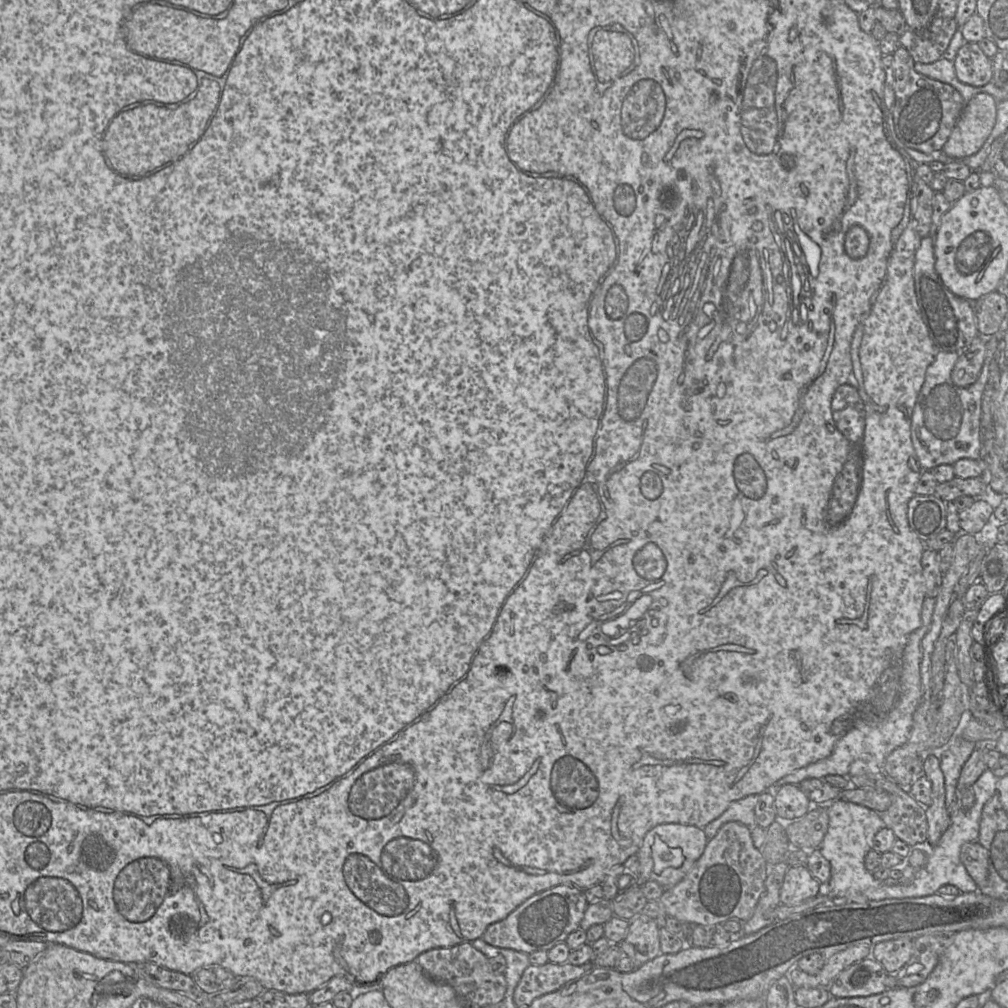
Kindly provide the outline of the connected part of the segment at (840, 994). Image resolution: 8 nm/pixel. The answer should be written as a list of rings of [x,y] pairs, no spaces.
[[[869,956],[842,970],[828,987],[831,996],[837,998],[866,997],[887,990],[885,979],[888,972],[883,965]]]

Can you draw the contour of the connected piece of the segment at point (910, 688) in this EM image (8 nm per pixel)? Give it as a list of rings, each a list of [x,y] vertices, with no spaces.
[[[926,597],[921,612],[921,626],[912,632],[904,648],[902,656],[902,673],[900,677],[899,698],[894,708],[883,715],[867,716],[858,719],[849,731],[836,744],[832,753],[806,767],[800,768],[778,780],[772,792],[785,784],[798,785],[805,779],[820,779],[827,775],[851,777],[883,771],[886,758],[898,747],[905,744],[909,738],[913,724],[913,715],[922,699],[922,681],[920,665],[922,660],[921,641],[932,623],[936,598]]]

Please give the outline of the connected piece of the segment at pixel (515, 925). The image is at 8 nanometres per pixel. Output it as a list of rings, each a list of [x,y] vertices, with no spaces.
[[[557,885],[534,894],[506,918],[490,924],[481,938],[492,946],[527,954],[548,951],[559,942],[565,942],[570,933],[580,928],[587,905],[584,892],[580,888],[573,885]]]

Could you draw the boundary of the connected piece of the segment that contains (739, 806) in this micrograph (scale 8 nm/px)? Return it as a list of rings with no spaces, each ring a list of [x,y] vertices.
[[[752,794],[732,802],[718,818],[703,828],[707,839],[712,839],[727,822],[739,822],[750,829],[756,826],[754,808],[757,800],[758,795]]]

